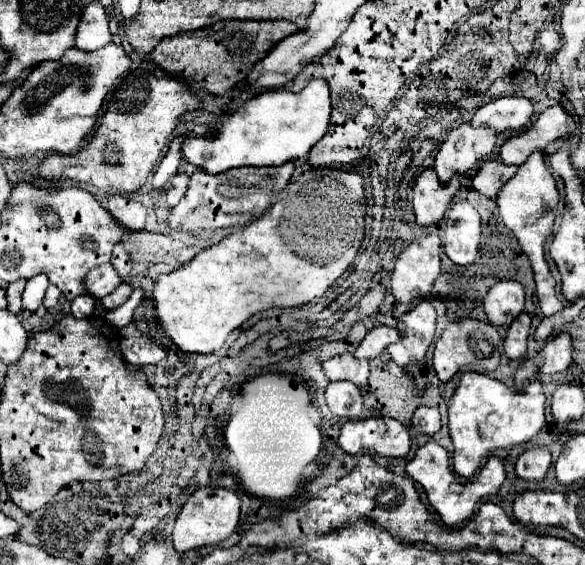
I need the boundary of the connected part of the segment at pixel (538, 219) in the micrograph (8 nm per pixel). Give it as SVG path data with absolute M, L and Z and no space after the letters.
M540 151L532 153L528 157L528 161L524 165L520 165L518 173L500 189L500 193L496 197L504 225L516 235L522 251L528 255L528 259L532 263L538 303L546 317L564 309L564 303L556 295L556 283L552 279L552 273L550 273L550 267L548 267L548 261L544 255L544 243L546 243L548 235L552 233L558 201L560 201L560 195L556 189L556 181L552 177L552 173L548 171L548 167L544 163L544 155Z

